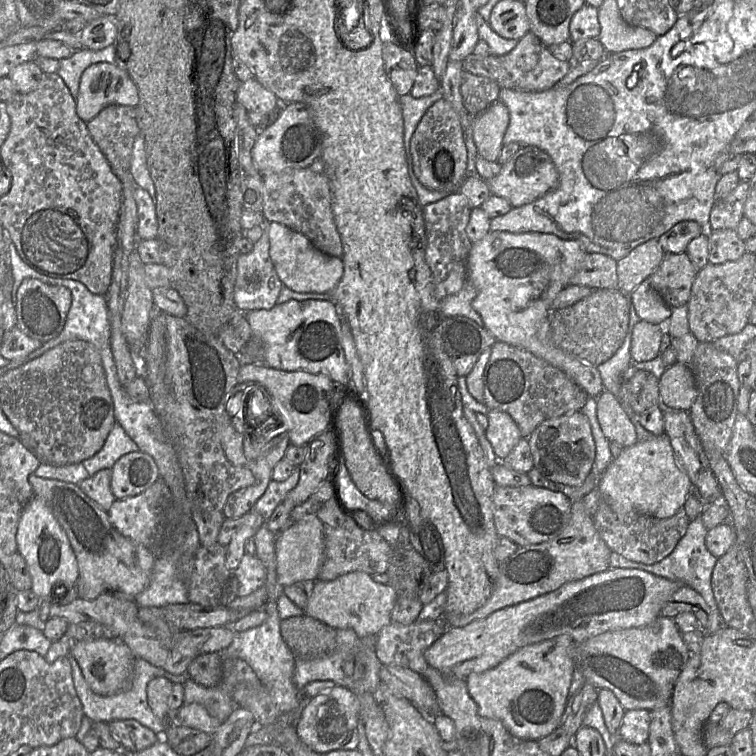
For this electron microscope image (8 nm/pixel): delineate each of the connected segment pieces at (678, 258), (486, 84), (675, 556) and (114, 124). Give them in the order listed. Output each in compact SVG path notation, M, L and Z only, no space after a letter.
M685 252L668 253L647 279L661 298L670 307L675 308L687 305L697 272Z
M462 72L461 95L470 115L478 115L498 100L501 87L493 80Z
M702 515L697 516L695 519L689 522L685 535L676 545L675 549L663 560L654 564L643 564L639 562L631 561L619 553L614 551L610 554L610 568L626 568L626 569L640 569L646 572L650 572L654 575L667 578L672 581L680 582L683 585L687 585L697 591L704 598L711 611L708 618L708 624L706 626L705 633L714 633L724 627L726 624L717 606L712 585L712 572L717 562L715 557L706 547L706 536L708 529L705 527Z
M106 106L86 125L113 172L118 177L129 172L133 142L140 133L135 107Z

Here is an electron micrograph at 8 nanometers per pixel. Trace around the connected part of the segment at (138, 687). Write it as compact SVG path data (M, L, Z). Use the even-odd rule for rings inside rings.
M63 635L58 641L53 641L48 652L44 655L44 658L47 662L52 663L58 657L64 656L68 659L71 665L71 674L76 690L76 694L81 702L83 713L87 716L92 722L104 721L109 723L114 720L124 720L124 719L134 719L137 720L143 726L148 727L157 735L161 736L166 730L167 726L171 724L165 723L164 721L157 718L149 704L147 702L147 686L148 683L156 677L165 677L169 679L173 684L175 683L185 683L188 678L188 674L183 675L173 675L160 667L156 667L147 661L136 658L134 661L133 673L128 687L116 694L110 696L102 696L94 693L83 677L82 671L77 660L70 654L70 648L74 641L66 635Z

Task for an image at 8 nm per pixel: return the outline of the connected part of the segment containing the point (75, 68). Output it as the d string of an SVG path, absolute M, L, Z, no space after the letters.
M114 44L101 50L74 50L69 58L59 60L57 75L63 80L72 98L75 100L79 91L80 78L84 70L96 63L114 63L114 61Z

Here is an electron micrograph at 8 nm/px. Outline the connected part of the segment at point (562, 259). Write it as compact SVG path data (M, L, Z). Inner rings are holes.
M489 231L481 240L473 243L467 259L467 282L476 290L473 309L480 315L485 329L496 341L505 342L531 352L552 366L562 370L589 396L597 397L603 391L603 381L596 366L586 363L556 347L552 342L550 313L553 300L567 287L586 255L580 242L562 240L551 234L536 232L514 234Z

